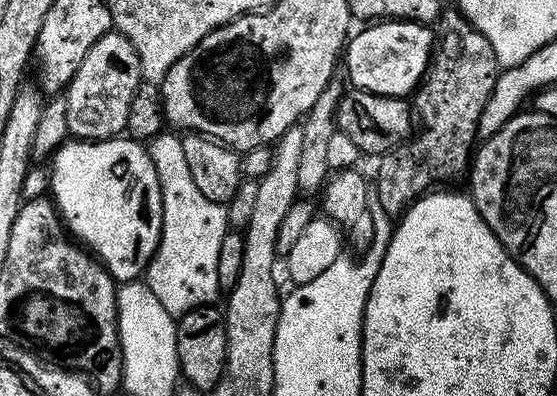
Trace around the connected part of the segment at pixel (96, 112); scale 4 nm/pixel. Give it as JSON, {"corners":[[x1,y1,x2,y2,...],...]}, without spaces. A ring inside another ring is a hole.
{"corners":[[115,30,102,34,102,38,90,46,86,58,82,58,78,74,74,74,63,93,69,137,91,141,119,137,126,126,126,114,130,114,134,90,138,90,140,83,138,50,134,50,130,38]]}

